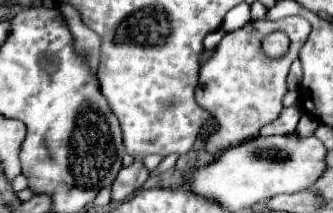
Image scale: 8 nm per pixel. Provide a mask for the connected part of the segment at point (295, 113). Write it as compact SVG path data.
M296 105L284 107L278 119L274 119L270 125L262 127L260 135L290 135L290 133L296 131L300 115L302 115L300 107L296 107Z

